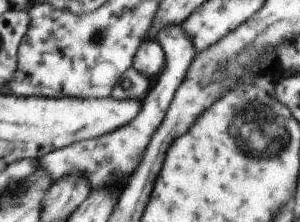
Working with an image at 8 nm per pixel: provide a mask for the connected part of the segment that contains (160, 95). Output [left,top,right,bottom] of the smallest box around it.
[38,24,195,190]

